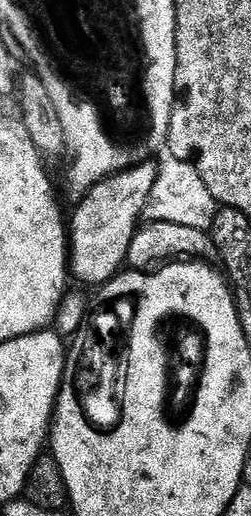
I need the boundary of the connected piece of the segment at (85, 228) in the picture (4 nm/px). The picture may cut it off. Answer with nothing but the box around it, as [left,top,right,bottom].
[68,160,157,287]

